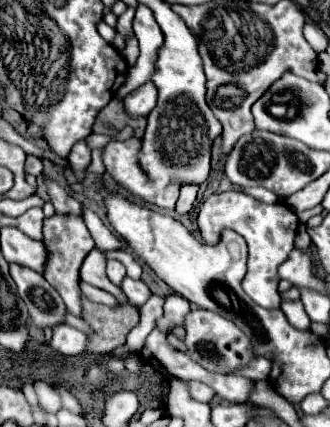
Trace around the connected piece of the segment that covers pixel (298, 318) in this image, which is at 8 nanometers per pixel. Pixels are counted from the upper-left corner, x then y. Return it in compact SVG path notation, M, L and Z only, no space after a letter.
M290 301L290 325L298 327L298 329L308 329L310 327L310 319L304 311L304 305L298 305L298 303Z

